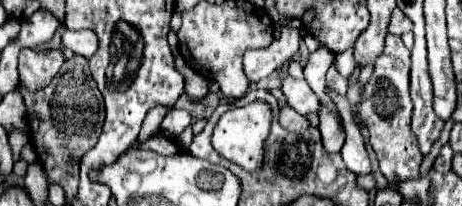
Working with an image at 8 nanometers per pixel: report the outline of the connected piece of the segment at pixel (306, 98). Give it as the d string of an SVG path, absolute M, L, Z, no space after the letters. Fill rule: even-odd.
M283 75L281 91L283 91L285 99L287 99L287 105L291 109L295 109L297 113L301 113L301 115L307 115L311 111L317 113L319 99L311 91L311 87L307 85L305 79L293 79L291 75Z

